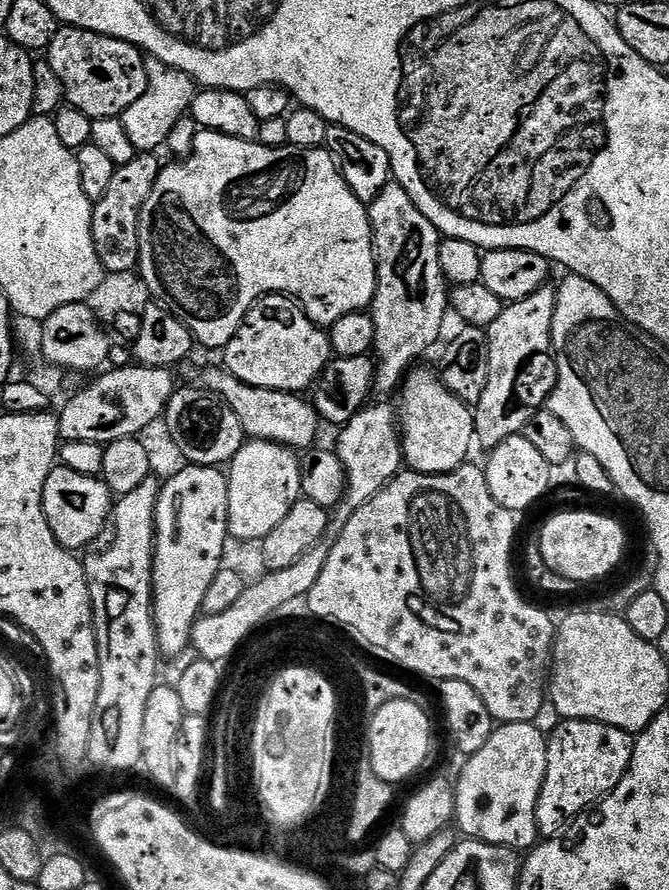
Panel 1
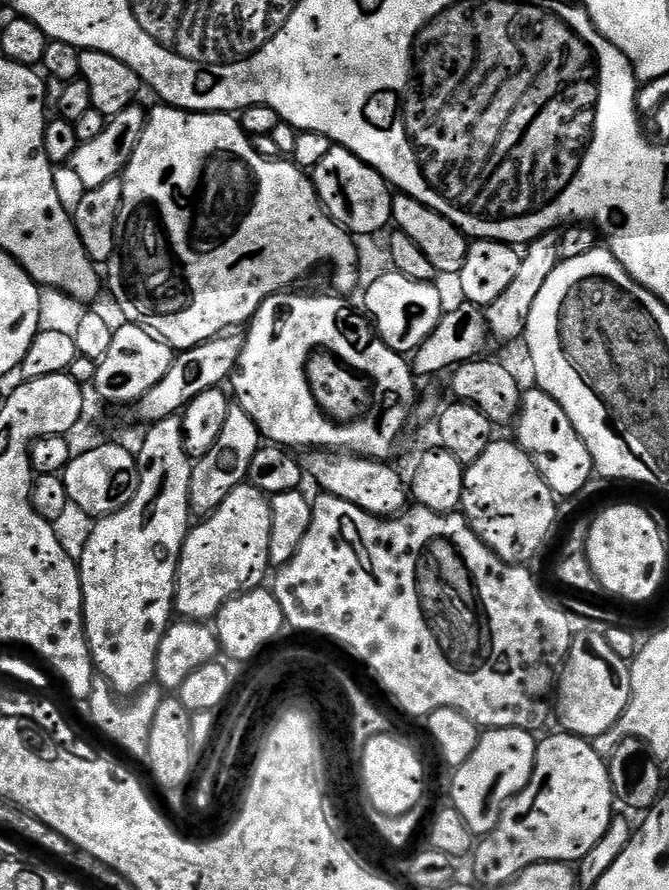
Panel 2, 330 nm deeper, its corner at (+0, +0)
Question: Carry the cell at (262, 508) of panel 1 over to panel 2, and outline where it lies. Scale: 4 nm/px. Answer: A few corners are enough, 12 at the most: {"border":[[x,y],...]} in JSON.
{"border":[[245,482],[189,531],[174,612],[265,583],[271,499]]}

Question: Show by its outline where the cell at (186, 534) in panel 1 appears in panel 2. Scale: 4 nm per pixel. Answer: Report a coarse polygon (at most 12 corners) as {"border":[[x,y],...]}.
{"border":[[229,407],[226,426],[193,463],[189,509],[207,518],[247,481],[262,437]]}

